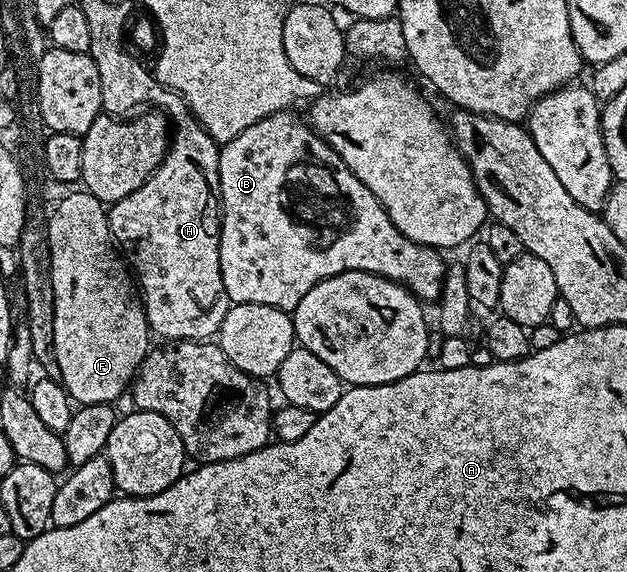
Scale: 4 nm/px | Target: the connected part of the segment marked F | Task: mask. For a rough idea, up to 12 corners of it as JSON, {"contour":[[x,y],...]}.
{"contour":[[107,207],[47,219],[61,385],[117,401],[151,327]]}

